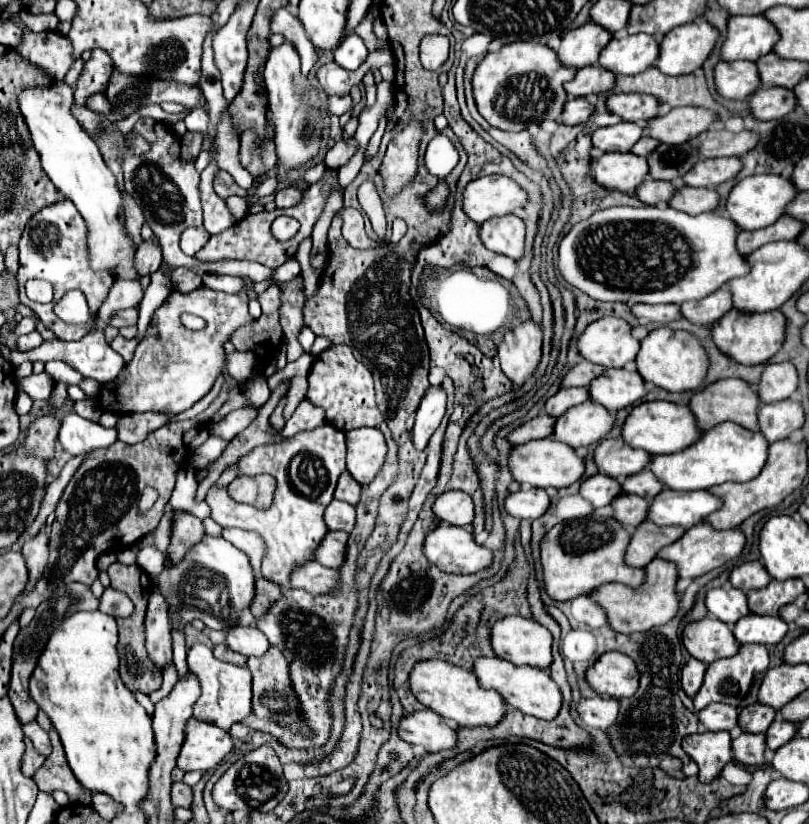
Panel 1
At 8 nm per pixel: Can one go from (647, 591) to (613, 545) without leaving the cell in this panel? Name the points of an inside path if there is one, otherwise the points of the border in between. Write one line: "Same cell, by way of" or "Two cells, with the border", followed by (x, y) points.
Two cells, with the border (588, 595), (598, 586), (609, 583), (620, 583), (630, 588), (638, 588), (645, 578), (644, 569)

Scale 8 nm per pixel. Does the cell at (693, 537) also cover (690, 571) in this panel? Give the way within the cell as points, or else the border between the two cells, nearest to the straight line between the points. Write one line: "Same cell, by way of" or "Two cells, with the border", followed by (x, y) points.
Same cell, by way of (685, 564)

